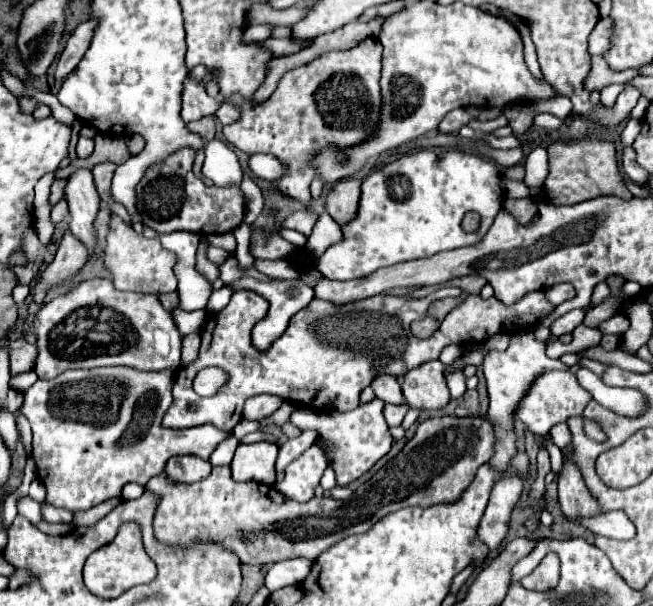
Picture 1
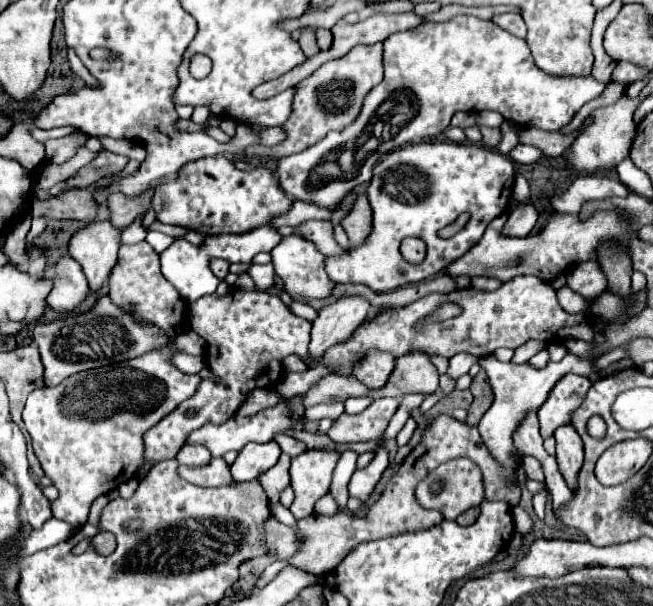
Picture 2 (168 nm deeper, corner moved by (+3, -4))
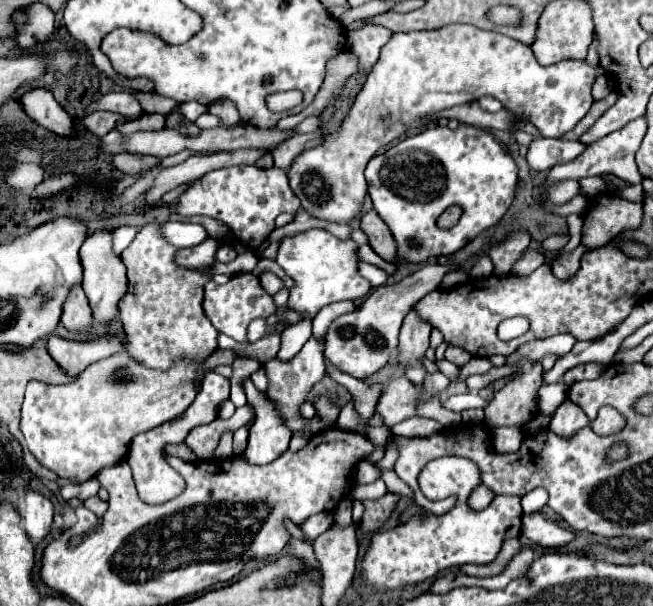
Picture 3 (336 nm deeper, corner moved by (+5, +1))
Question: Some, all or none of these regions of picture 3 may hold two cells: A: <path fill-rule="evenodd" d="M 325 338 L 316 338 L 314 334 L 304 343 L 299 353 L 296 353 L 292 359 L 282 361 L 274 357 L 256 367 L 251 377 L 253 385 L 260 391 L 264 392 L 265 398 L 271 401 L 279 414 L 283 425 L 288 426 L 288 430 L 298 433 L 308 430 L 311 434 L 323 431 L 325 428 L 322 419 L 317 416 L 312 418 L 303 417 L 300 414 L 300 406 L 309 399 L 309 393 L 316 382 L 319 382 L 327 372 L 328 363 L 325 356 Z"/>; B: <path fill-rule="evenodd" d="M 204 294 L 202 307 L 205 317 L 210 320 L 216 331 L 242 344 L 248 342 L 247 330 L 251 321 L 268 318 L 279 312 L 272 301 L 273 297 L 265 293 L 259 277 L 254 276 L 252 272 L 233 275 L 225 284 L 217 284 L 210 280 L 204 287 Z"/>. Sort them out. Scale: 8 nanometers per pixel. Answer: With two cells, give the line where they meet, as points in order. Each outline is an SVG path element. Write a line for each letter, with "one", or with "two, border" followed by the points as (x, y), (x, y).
A: two, border (263, 364), (263, 370), (267, 378), (264, 393)
B: one

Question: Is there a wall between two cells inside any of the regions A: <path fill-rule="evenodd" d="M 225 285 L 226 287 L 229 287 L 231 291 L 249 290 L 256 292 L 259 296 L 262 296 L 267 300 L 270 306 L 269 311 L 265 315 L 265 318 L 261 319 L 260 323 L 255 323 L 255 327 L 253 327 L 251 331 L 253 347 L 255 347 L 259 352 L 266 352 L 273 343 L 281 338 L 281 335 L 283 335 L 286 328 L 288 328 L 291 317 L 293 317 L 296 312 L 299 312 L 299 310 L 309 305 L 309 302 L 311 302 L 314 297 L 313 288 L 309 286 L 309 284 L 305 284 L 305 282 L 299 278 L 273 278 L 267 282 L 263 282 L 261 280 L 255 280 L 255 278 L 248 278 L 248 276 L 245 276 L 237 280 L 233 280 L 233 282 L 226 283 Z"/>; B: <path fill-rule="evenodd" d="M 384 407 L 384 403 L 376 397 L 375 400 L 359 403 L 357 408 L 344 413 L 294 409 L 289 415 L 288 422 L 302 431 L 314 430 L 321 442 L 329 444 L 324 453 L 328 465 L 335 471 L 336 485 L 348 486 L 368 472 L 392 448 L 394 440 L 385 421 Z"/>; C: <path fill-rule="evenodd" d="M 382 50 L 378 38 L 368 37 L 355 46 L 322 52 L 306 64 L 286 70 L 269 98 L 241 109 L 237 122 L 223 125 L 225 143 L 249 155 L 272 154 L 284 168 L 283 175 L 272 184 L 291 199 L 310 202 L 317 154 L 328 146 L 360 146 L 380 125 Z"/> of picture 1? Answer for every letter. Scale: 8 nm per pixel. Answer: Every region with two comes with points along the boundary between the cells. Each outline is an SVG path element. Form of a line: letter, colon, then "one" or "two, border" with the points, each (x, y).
A: one
B: one
C: one

